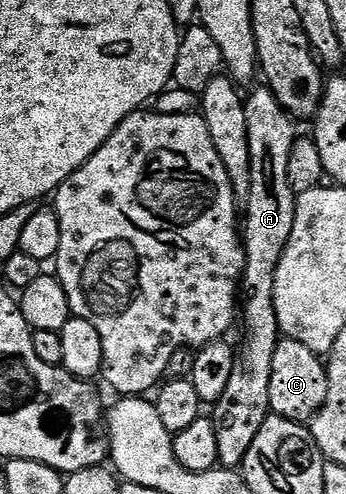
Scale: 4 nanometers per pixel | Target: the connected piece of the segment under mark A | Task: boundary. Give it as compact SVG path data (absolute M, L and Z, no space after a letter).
M260 85L257 91L247 92L244 108L246 109L246 133L250 137L250 193L242 207L242 242L244 244L242 323L244 319L244 344L238 347L236 351L234 373L230 373L230 381L226 385L226 393L222 393L222 397L214 404L211 408L212 412L210 412L210 418L216 430L216 436L218 437L219 466L224 469L236 469L243 464L246 453L250 453L250 445L254 445L254 437L258 437L258 429L262 429L262 425L270 414L268 405L270 401L270 365L274 365L274 349L280 344L282 338L280 326L278 325L278 313L274 309L274 281L278 277L278 265L282 261L282 253L286 253L286 245L290 241L290 233L294 233L294 221L296 220L296 194L290 189L290 149L294 149L294 141L298 137L298 131L296 131L297 124L294 122L292 116L286 113L286 109L282 109L282 105L278 105L278 97L274 97L274 93L267 85Z

